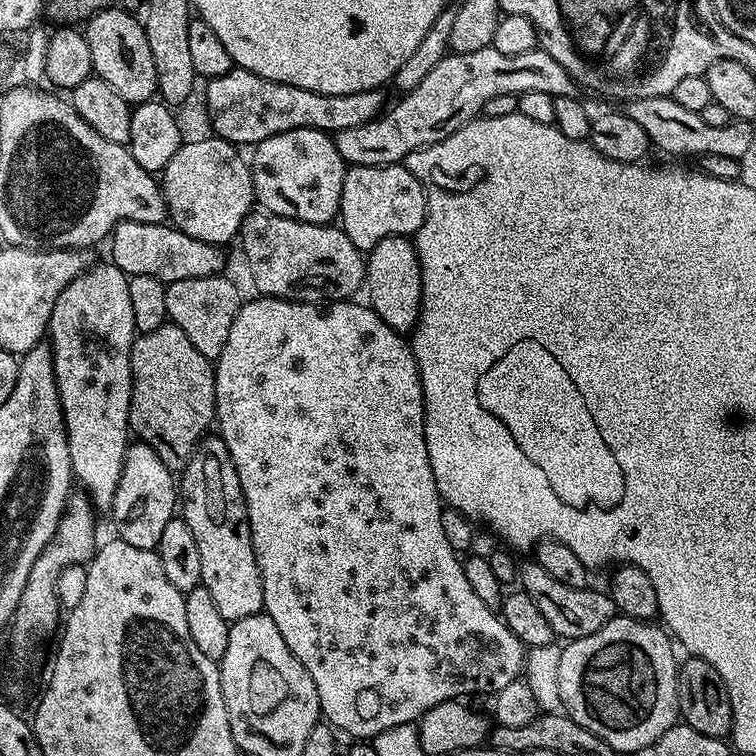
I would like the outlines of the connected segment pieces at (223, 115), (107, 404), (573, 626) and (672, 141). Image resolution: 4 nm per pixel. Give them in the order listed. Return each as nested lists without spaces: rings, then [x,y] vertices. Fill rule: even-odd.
[[[233,67],[226,74],[207,81],[208,89],[202,99],[209,114],[212,131],[217,137],[235,146],[255,146],[274,134],[299,128],[313,128],[335,134],[375,120],[385,111],[384,92],[355,92],[354,94],[318,94],[262,78],[245,68]]]
[[[93,263],[78,278],[74,278],[74,282],[70,282],[62,294],[58,294],[58,302],[54,302],[46,333],[52,349],[54,378],[64,415],[64,429],[68,435],[72,475],[75,483],[84,487],[81,488],[83,495],[91,500],[96,510],[111,509],[130,443],[128,419],[132,397],[132,343],[138,333],[134,310],[130,306],[128,277],[117,264]]]
[[[528,558],[525,564],[523,561],[519,565],[518,584],[523,592],[534,598],[538,610],[542,610],[546,622],[550,622],[557,637],[565,641],[586,638],[586,634],[594,634],[594,630],[602,630],[606,622],[610,622],[618,615],[616,604],[607,591],[599,592],[595,586],[586,588],[562,586],[558,578],[550,578],[550,574],[546,574],[544,567],[535,558]]]
[[[671,96],[629,100],[626,111],[630,118],[634,118],[634,122],[638,122],[638,126],[642,126],[642,130],[646,130],[649,141],[655,147],[657,144],[662,151],[672,156],[725,156],[740,160],[752,144],[753,125],[749,121],[733,119],[726,126],[710,126],[702,122],[699,112],[678,106],[678,102],[674,102]]]

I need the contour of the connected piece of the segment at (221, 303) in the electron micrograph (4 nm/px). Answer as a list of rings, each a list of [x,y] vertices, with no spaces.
[[[217,274],[206,278],[186,278],[166,287],[168,320],[180,327],[190,342],[194,342],[198,354],[213,362],[222,354],[226,338],[230,338],[230,326],[242,303],[239,290],[226,277],[227,275]]]

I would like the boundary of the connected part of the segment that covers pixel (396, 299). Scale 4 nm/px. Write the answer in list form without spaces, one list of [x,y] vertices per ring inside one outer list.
[[[406,236],[382,238],[366,256],[366,297],[367,303],[376,311],[378,318],[386,322],[395,332],[408,334],[415,329],[420,319],[422,298],[422,274],[420,259],[415,243]]]

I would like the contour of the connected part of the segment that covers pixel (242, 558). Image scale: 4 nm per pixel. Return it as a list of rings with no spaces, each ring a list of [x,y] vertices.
[[[209,434],[197,444],[196,452],[178,480],[178,504],[186,526],[190,526],[190,534],[194,534],[194,542],[198,542],[202,561],[201,585],[210,590],[222,618],[231,622],[261,615],[264,591],[252,545],[246,502],[230,450],[226,450],[226,442],[219,435]]]

